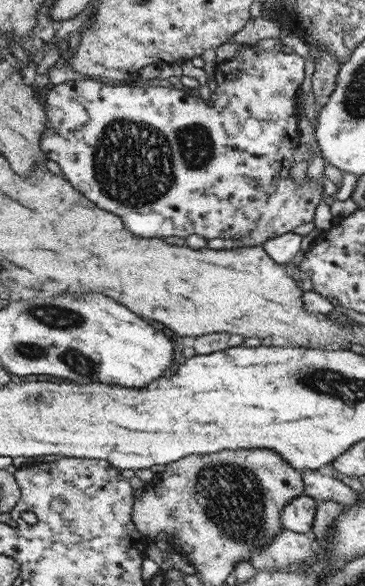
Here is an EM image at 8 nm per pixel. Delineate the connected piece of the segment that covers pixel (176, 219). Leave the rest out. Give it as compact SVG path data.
M255 45L243 49L237 53L231 61L221 61L215 65L215 73L229 71L229 91L213 91L211 93L211 105L205 105L201 99L191 97L185 93L185 89L173 89L173 87L127 87L127 85L105 85L93 79L75 79L61 85L55 85L45 97L43 107L47 115L45 133L41 137L41 151L49 161L55 161L63 173L63 179L67 179L75 189L81 189L89 201L95 205L101 205L101 209L109 209L109 213L117 213L137 237L153 237L153 239L165 239L165 237L187 237L187 235L199 235L203 239L241 239L241 247L259 247L265 241L273 241L275 237L281 237L285 233L291 233L297 225L305 225L313 221L313 211L321 199L327 197L329 185L321 185L315 175L305 177L301 185L295 185L289 179L289 167L293 163L293 147L299 143L299 129L297 129L297 103L295 95L303 81L303 59L295 53L289 57L281 53L279 49L273 51L259 51Z

